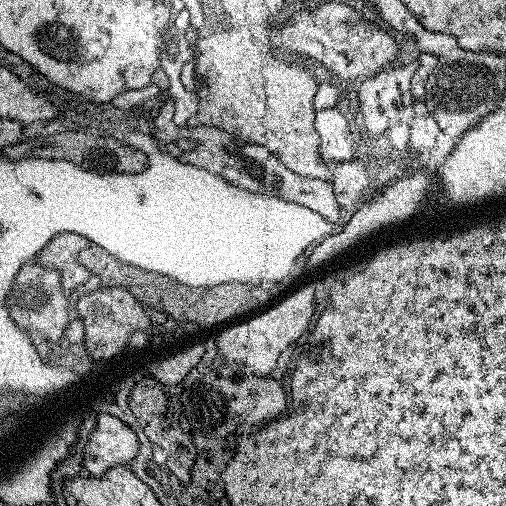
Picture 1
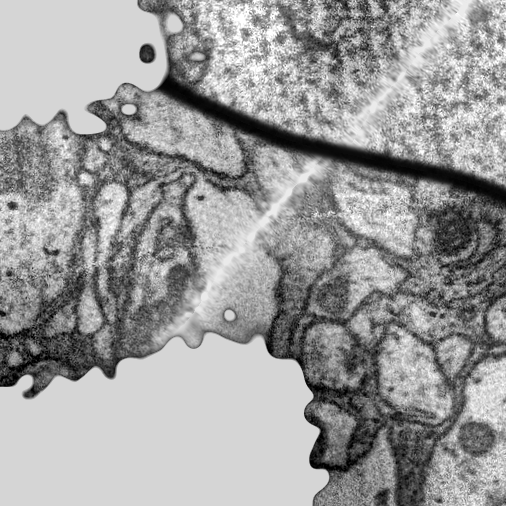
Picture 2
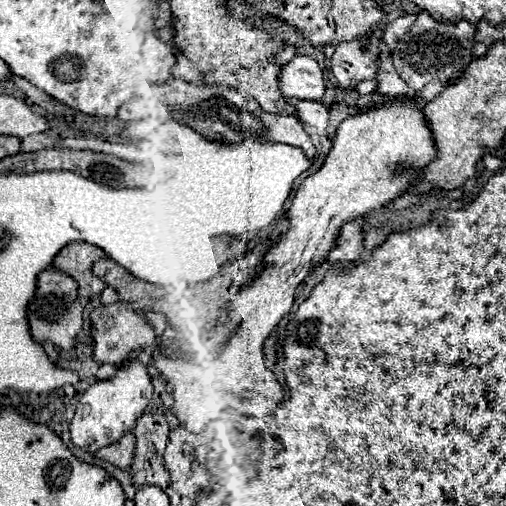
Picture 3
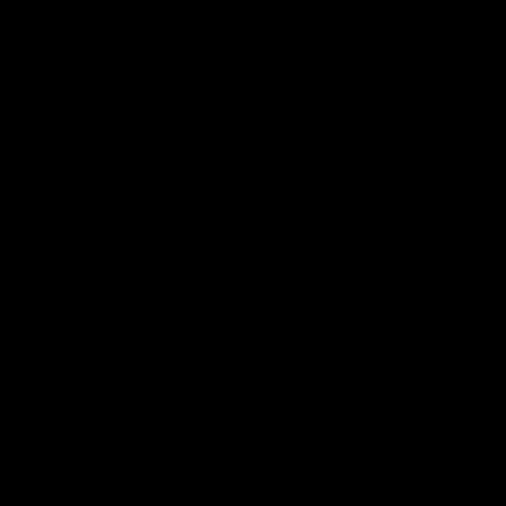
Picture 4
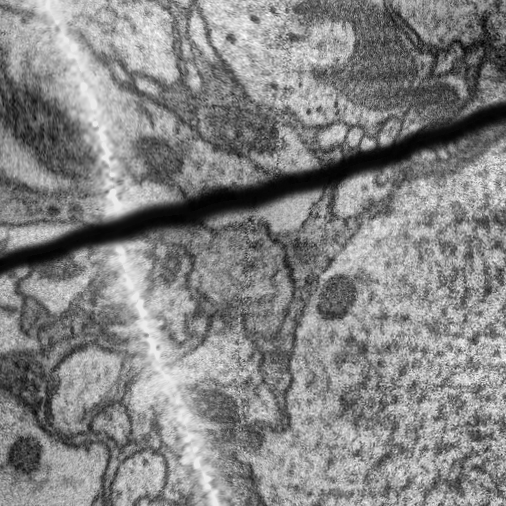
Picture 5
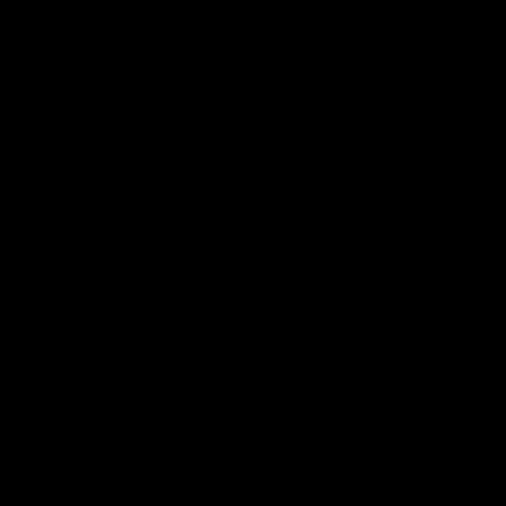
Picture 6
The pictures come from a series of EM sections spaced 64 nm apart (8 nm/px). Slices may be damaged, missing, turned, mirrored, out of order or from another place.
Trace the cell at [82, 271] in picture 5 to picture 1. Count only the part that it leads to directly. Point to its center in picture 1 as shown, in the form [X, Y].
[36, 298]

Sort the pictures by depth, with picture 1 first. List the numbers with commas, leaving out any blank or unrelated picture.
1, 3, 2, 5

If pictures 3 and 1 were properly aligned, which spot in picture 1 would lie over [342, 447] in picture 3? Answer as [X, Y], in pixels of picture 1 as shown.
[330, 462]

